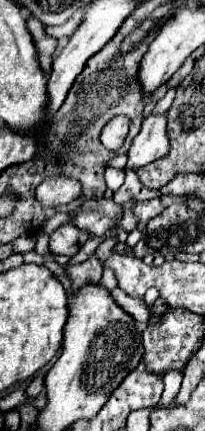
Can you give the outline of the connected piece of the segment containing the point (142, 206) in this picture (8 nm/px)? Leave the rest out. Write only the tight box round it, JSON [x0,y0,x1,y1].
[133,198,164,224]

